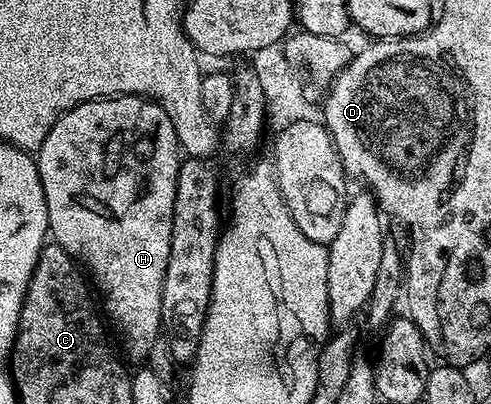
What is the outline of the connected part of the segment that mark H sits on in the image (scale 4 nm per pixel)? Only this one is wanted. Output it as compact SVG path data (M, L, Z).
M121 94L121 95L119 95L119 97L117 97L117 98L96 98L96 100L95 100L95 101L93 101L93 102L80 102L80 104L79 104L79 105L78 105L78 106L76 106L76 107L75 107L75 108L71 108L71 109L70 109L70 110L69 110L69 111L68 111L68 112L67 112L67 113L66 113L66 114L64 114L64 115L63 115L63 116L62 116L62 117L61 117L61 118L60 118L60 119L59 119L59 120L55 120L55 124L54 124L54 125L53 125L53 127L52 127L52 128L50 128L50 130L49 130L49 131L48 131L48 132L47 132L47 136L46 136L46 137L45 137L45 139L44 139L44 140L43 140L43 144L42 144L42 145L41 145L41 147L39 147L39 148L38 148L38 150L37 150L37 151L35 151L35 161L36 161L36 164L37 164L37 167L38 167L38 168L39 168L39 180L40 180L40 181L41 181L41 183L42 183L42 184L43 184L43 196L44 196L44 197L45 197L45 199L46 199L46 200L47 200L47 212L48 212L48 213L49 213L49 234L50 234L50 235L51 235L51 238L52 238L52 241L53 241L53 242L54 242L54 243L56 243L56 245L58 245L58 246L61 246L61 247L62 247L62 248L63 248L63 249L64 249L64 250L66 250L66 251L67 251L67 252L68 252L68 253L69 253L69 254L70 254L70 255L71 255L71 256L72 256L72 258L73 258L73 261L74 261L74 262L76 262L76 263L78 263L78 264L80 264L80 265L81 265L81 266L82 266L82 267L84 267L84 269L85 269L85 270L86 270L86 271L87 271L87 274L88 274L88 277L89 277L89 278L90 278L90 279L91 279L91 282L92 282L92 285L93 285L93 286L94 286L94 287L95 287L95 290L96 290L96 293L97 293L97 294L98 294L98 295L99 295L99 298L100 298L100 294L99 294L99 293L101 293L101 298L102 298L102 300L103 300L103 301L105 301L105 310L106 310L106 311L105 311L105 310L104 310L104 313L105 313L105 314L106 314L106 315L107 315L107 318L108 318L108 314L107 314L107 313L109 313L109 318L110 318L110 320L111 320L111 321L113 321L113 322L114 322L114 324L115 324L115 325L117 325L117 330L118 330L118 332L119 332L119 333L121 333L121 334L122 334L122 336L123 336L123 337L125 337L125 338L126 338L126 342L125 342L125 346L126 346L126 348L127 348L127 349L129 349L129 350L130 350L130 352L131 352L131 353L133 353L133 354L138 354L138 356L139 356L139 357L141 357L141 360L145 360L145 359L148 359L148 356L149 356L149 349L150 349L150 348L152 348L152 345L153 345L153 344L155 344L155 342L156 342L156 340L157 340L157 338L158 338L158 335L160 335L160 334L161 334L161 333L162 333L162 330L163 330L163 323L162 323L162 321L161 321L161 309L162 309L162 308L163 308L163 280L164 280L164 279L165 279L165 277L166 277L166 276L167 276L167 260L168 260L168 259L169 259L169 257L170 257L170 256L171 256L171 224L172 224L172 223L173 223L173 209L174 209L174 208L175 208L175 188L176 188L176 187L177 187L177 169L178 169L178 168L180 168L180 167L181 167L181 163L182 163L182 161L183 161L183 158L182 158L182 155L181 155L181 154L180 154L180 153L179 153L179 147L178 147L178 145L177 145L177 137L176 137L176 136L175 136L175 128L174 128L174 127L173 127L173 125L172 125L172 124L171 124L171 116L167 116L167 112L163 112L163 108L162 108L162 107L161 107L161 105L159 105L159 104L158 104L158 102L150 102L150 101L149 101L149 99L148 99L148 98L141 98L141 97L139 97L139 96L138 96L138 94Z

